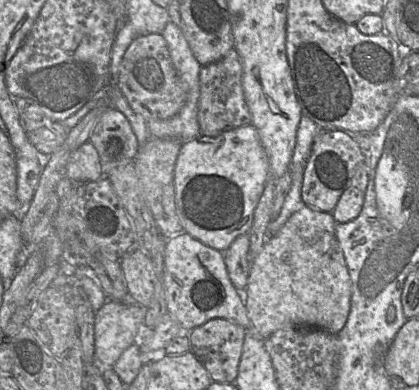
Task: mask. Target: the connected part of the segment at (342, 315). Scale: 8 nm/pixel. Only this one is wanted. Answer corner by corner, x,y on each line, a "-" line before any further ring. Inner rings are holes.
303,206
273,237
268,237
261,252
251,262
246,285
245,307
252,330
268,338
282,329
308,327
338,334
346,324
351,307
351,280
344,253
336,236
333,214

